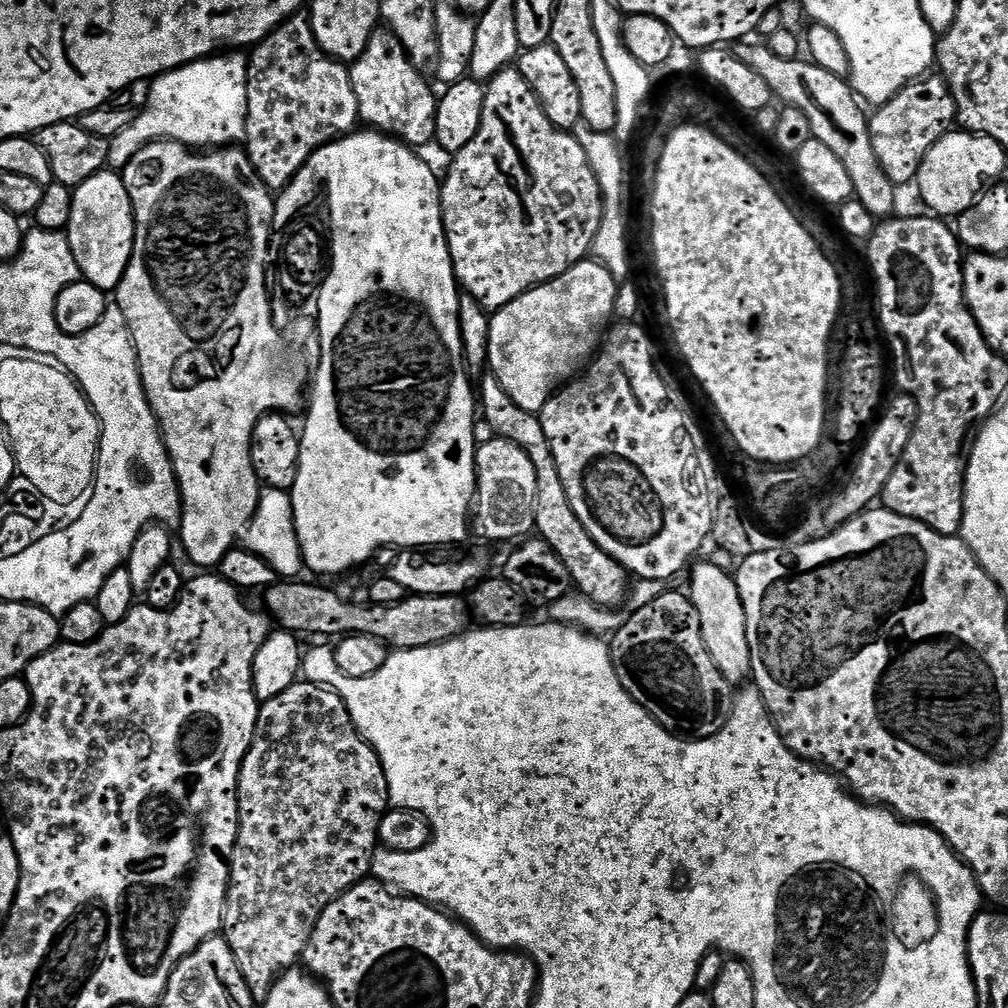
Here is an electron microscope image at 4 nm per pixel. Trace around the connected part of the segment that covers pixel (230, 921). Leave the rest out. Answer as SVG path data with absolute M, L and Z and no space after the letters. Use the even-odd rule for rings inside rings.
M297 682L290 686L290 690L282 690L278 698L270 698L261 703L256 723L256 738L252 741L246 758L240 764L236 793L240 811L240 829L228 870L228 897L222 935L230 950L234 950L234 962L238 962L238 970L242 970L242 978L246 978L246 986L250 986L250 994L257 1002L263 1002L270 994L272 985L285 972L295 969L301 963L306 946L314 934L314 926L318 926L318 918L322 910L371 873L374 863L372 855L375 854L376 848L378 849L380 839L380 823L384 815L390 811L388 783L378 754L360 736L360 731L350 718L350 710L346 710L346 702L342 702L339 694L322 684Z

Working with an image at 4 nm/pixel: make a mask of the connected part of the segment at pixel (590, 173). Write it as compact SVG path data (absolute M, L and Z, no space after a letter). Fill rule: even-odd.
M509 66L501 70L497 76L493 76L487 81L484 90L484 105L482 106L482 126L478 134L474 134L474 142L466 146L461 152L455 153L452 169L448 172L448 177L443 177L440 190L440 209L444 215L444 233L448 239L448 249L450 258L454 266L456 283L467 295L480 303L486 310L505 308L514 298L521 296L523 292L529 292L532 288L537 288L539 284L544 284L547 280L553 280L561 276L567 268L573 268L580 260L585 259L593 251L598 234L598 226L602 222L604 213L604 199L598 186L598 178L594 170L590 170L590 162L586 158L586 150L574 139L571 131L556 128L546 118L534 90L530 90L530 82L522 78L519 67Z

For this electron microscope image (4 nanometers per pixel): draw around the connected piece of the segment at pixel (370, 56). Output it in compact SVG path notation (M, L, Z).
M377 27L370 34L366 50L362 50L357 60L351 61L350 71L354 94L358 94L360 118L369 129L402 140L416 150L435 141L437 93L432 93L431 86L424 81L425 73L412 65L402 42L398 42L388 27Z

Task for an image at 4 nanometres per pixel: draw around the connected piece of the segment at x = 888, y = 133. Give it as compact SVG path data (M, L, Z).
M928 74L912 81L898 95L890 98L890 102L879 105L871 113L868 129L870 130L870 142L874 142L874 154L878 154L878 162L882 166L886 178L890 178L890 182L897 186L911 185L922 166L922 158L926 158L926 154L932 149L934 142L938 142L945 134L953 131L956 123L956 103L948 88L948 83L939 74Z

